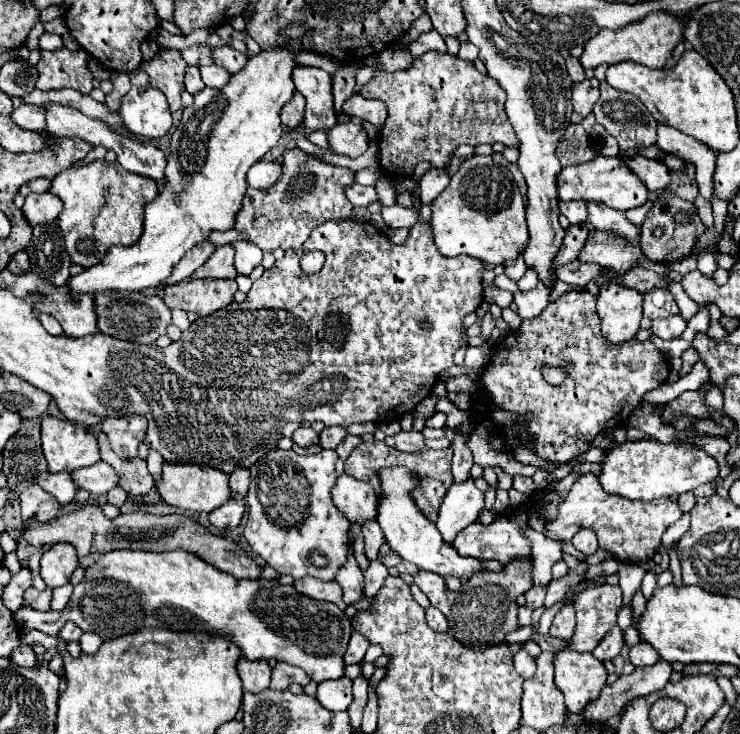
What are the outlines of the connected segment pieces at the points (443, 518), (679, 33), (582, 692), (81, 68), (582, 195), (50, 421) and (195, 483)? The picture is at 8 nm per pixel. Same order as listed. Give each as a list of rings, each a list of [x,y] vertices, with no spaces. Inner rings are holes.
[[[468,478],[464,484],[454,482],[440,506],[436,528],[442,532],[442,538],[450,544],[462,528],[478,520],[482,508],[484,494],[476,488],[472,478]]]
[[[658,10],[658,12],[646,14],[642,20],[632,22],[618,30],[602,28],[594,38],[590,38],[586,42],[580,62],[584,68],[596,68],[600,64],[618,64],[624,60],[632,60],[632,62],[644,64],[648,68],[662,68],[672,58],[674,48],[682,40],[684,40],[684,16],[676,16],[676,14]],[[650,26],[654,26],[654,28],[650,28]],[[650,34],[652,34],[652,38],[650,38]]]
[[[562,650],[554,656],[554,680],[564,694],[570,712],[580,712],[588,700],[596,700],[606,686],[608,672],[604,664],[588,652]]]
[[[60,48],[54,52],[44,50],[38,62],[40,78],[36,82],[38,90],[60,90],[72,88],[80,94],[92,92],[92,72],[88,68],[88,52],[82,48],[72,52],[68,48]]]
[[[598,156],[596,160],[592,160],[588,164],[562,168],[562,172],[558,176],[560,200],[564,200],[564,202],[568,202],[568,200],[590,202],[592,200],[592,202],[606,204],[606,206],[610,206],[614,210],[620,210],[620,212],[644,206],[646,200],[648,200],[648,190],[646,190],[644,182],[628,168],[626,162],[628,160],[622,158],[622,156],[616,156],[616,158]]]
[[[54,416],[42,418],[42,450],[50,472],[72,472],[100,462],[98,442],[84,426]]]
[[[162,464],[162,478],[156,482],[158,494],[170,506],[192,510],[192,512],[212,512],[230,498],[228,474],[218,468],[204,468],[198,464]]]

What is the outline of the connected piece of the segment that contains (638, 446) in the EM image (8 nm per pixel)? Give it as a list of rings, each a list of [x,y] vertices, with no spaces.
[[[628,440],[624,444],[614,442],[602,460],[602,472],[598,482],[604,492],[616,494],[628,500],[654,500],[662,496],[680,496],[718,476],[718,462],[704,450],[690,444],[662,444],[654,440]]]

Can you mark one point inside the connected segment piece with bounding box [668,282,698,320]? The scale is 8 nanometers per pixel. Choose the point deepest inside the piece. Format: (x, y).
(688, 307)

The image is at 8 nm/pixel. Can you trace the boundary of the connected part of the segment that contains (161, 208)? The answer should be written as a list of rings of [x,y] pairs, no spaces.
[[[276,48],[270,52],[260,52],[248,58],[248,64],[242,72],[232,74],[230,82],[222,88],[204,88],[194,96],[194,104],[184,108],[182,120],[172,134],[170,158],[166,164],[166,180],[156,200],[144,208],[144,230],[140,240],[134,246],[112,246],[102,262],[92,268],[86,268],[78,276],[68,280],[68,288],[78,300],[80,292],[108,292],[108,290],[126,290],[140,292],[150,286],[160,286],[170,276],[172,266],[196,244],[208,242],[214,230],[230,230],[236,222],[236,210],[242,208],[242,200],[248,190],[246,172],[252,164],[264,158],[264,154],[274,148],[282,136],[280,110],[292,100],[294,82],[292,68],[294,52],[288,48]]]

